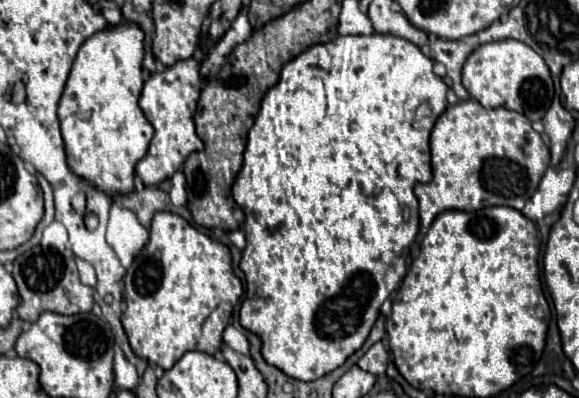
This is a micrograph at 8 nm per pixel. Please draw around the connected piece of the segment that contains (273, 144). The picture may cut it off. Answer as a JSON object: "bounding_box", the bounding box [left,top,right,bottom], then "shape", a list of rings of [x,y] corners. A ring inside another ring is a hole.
{"bounding_box":[232,34,448,382],"shape":[[[394,34],[338,36],[332,42],[316,44],[284,66],[278,84],[266,92],[260,112],[254,120],[254,126],[248,132],[244,166],[232,186],[232,196],[246,214],[246,222],[244,222],[246,250],[242,252],[242,262],[240,262],[240,268],[246,274],[246,300],[242,302],[240,308],[240,324],[244,324],[246,330],[262,338],[264,344],[262,352],[268,364],[280,368],[282,372],[286,372],[296,380],[312,382],[320,376],[326,376],[334,368],[342,366],[346,358],[364,344],[370,328],[374,326],[380,314],[380,306],[398,288],[398,284],[406,274],[408,256],[402,254],[408,252],[408,246],[414,242],[418,232],[418,200],[414,196],[414,186],[418,182],[432,180],[430,132],[436,118],[448,106],[446,100],[448,86],[440,76],[434,74],[432,64],[434,64],[432,58],[424,56],[414,42]],[[420,104],[430,106],[430,116],[416,116]]]}

